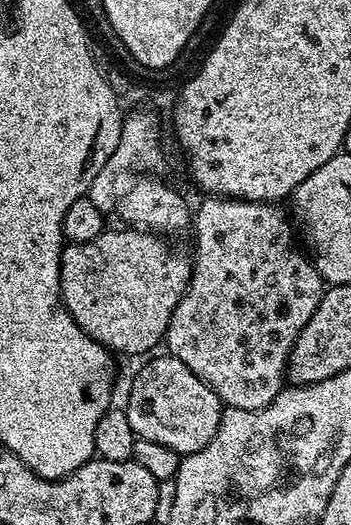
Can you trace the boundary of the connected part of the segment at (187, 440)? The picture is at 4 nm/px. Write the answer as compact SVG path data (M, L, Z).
M164 355L149 361L133 377L129 402L123 405L127 423L137 437L163 443L176 453L188 455L207 447L221 422L221 400L177 357Z

